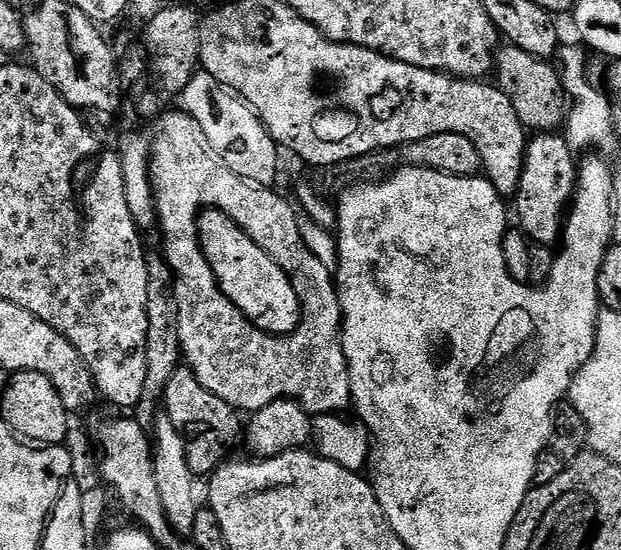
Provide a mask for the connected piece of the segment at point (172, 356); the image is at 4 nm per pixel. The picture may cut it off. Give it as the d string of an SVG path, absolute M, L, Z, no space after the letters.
M146 249L147 260L147 384L143 388L141 403L135 408L140 426L154 425L159 414L159 400L164 399L165 389L171 376L182 365L181 341L179 340L179 300L175 296L173 273L160 249Z

